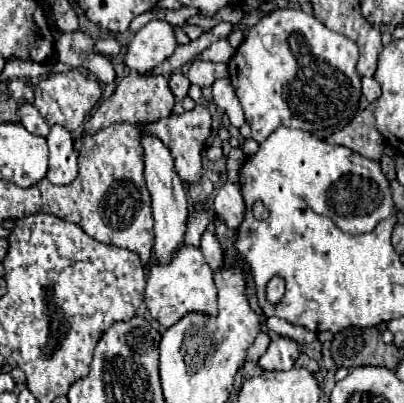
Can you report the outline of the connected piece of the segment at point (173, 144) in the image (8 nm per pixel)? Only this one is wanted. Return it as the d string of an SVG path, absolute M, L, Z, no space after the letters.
M196 104L196 108L190 112L170 114L164 120L158 120L152 124L142 124L142 126L148 134L160 138L169 147L174 159L175 170L184 184L190 185L200 180L200 176L202 176L202 150L204 150L206 138L210 136L210 130L212 130L212 116L206 106Z

